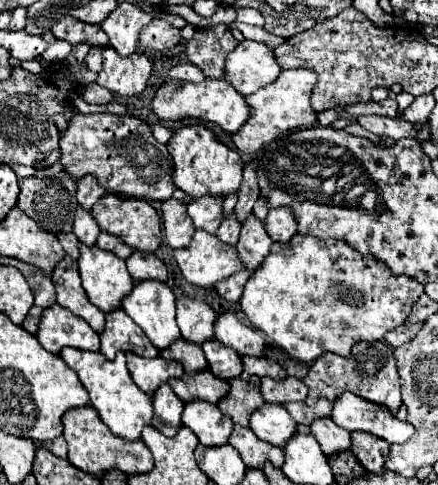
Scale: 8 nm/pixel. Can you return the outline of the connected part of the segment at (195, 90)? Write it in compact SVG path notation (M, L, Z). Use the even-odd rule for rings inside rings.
M206 78L200 84L188 82L188 80L166 80L152 102L152 108L156 112L156 116L162 122L172 122L172 120L182 120L182 118L202 118L208 122L214 122L218 126L222 126L226 132L236 132L238 128L242 128L246 124L246 120L250 118L250 106L246 102L246 98L224 78L222 80L214 80L214 78Z

